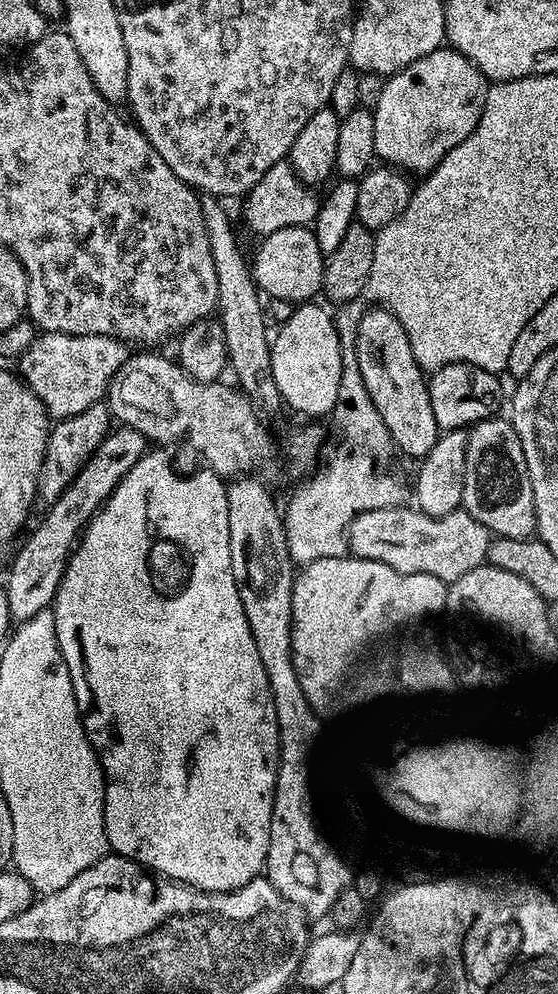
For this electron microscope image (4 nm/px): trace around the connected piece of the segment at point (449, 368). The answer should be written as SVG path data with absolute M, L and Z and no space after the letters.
M447 364L431 373L428 380L430 390L430 407L434 410L434 422L442 430L464 430L480 420L490 420L497 415L500 403L505 403L506 392L500 385L501 377L494 372L487 372L473 364Z

